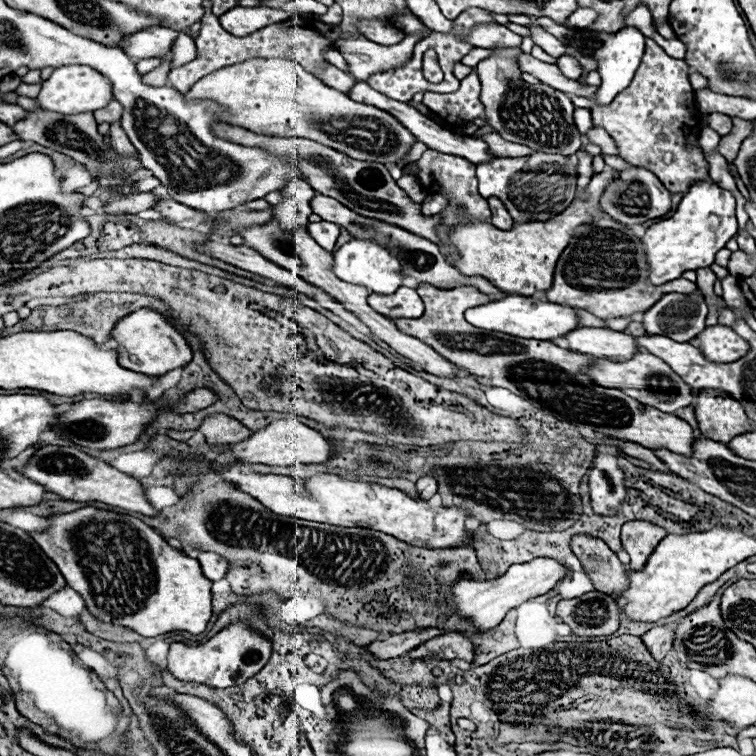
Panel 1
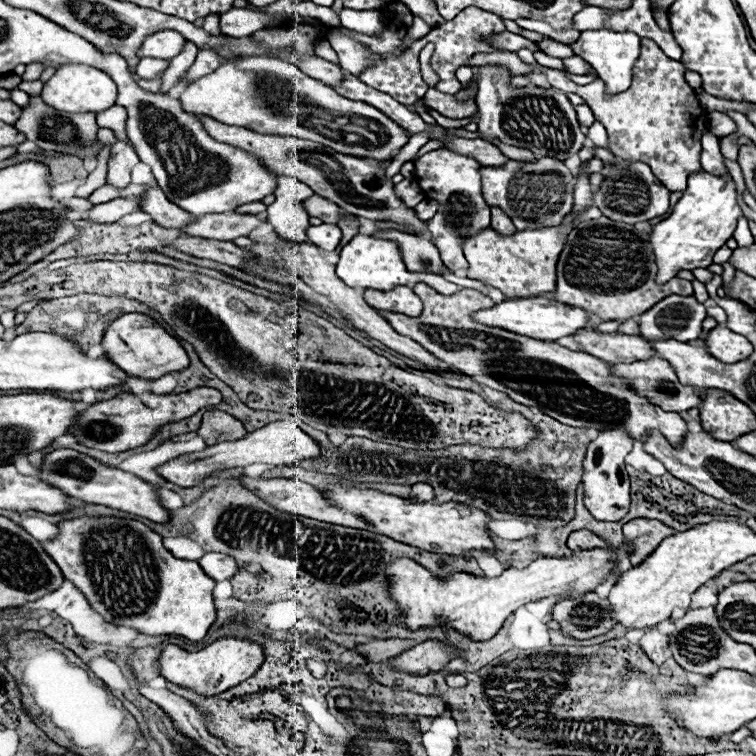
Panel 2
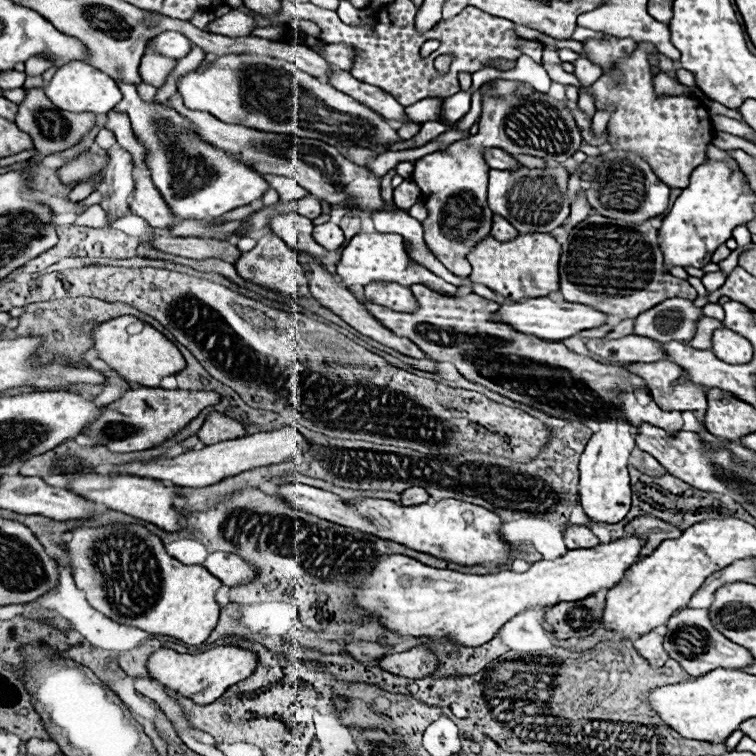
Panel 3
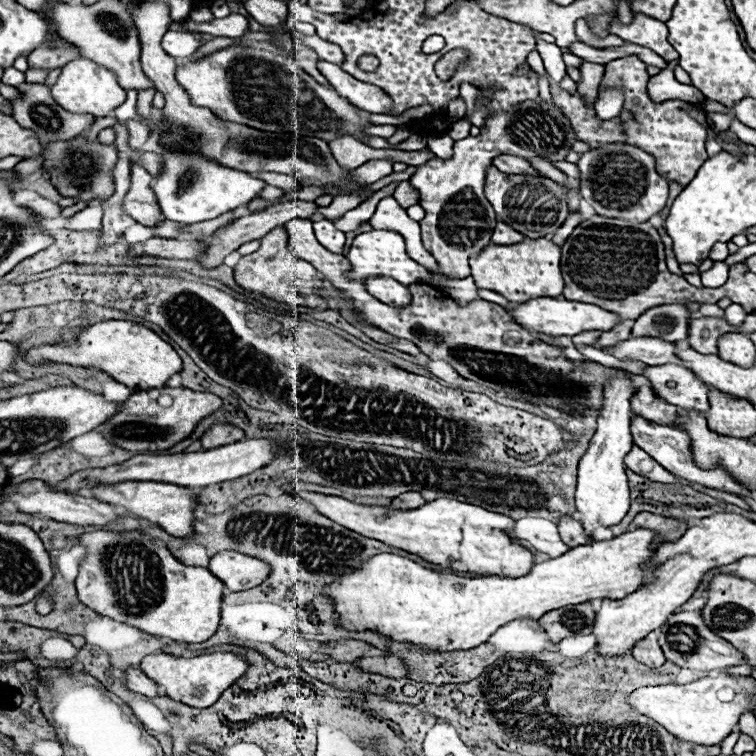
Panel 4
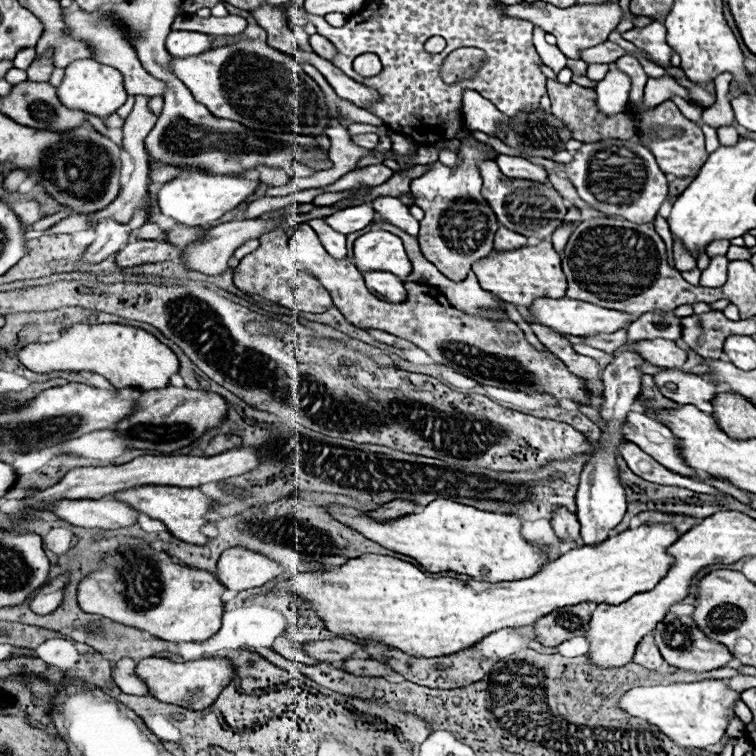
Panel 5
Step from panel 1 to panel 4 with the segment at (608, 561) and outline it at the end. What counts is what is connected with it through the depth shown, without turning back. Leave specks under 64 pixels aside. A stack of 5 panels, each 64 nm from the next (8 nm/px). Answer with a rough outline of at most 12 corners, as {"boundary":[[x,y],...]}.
{"boundary":[[570,516],[558,522],[564,544],[576,548],[594,540]]}

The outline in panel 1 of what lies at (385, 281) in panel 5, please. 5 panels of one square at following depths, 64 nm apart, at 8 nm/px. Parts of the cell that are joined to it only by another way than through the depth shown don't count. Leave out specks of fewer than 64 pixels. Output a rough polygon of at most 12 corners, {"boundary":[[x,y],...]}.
{"boundary":[[414,288],[370,294],[368,304],[388,318],[416,318],[424,302]]}

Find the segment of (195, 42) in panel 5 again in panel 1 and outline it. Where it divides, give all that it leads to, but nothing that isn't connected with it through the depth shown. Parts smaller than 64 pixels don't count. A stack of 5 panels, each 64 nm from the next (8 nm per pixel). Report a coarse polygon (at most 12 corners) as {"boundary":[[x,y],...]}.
{"boundary":[[162,26],[124,36],[122,50],[136,60],[170,52],[176,32]]}

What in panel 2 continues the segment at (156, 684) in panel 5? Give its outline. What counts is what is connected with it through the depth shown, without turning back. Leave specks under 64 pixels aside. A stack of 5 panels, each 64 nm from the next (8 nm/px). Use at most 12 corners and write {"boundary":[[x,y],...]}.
{"boundary":[[228,636],[168,644],[160,676],[212,696],[260,670],[264,648]]}

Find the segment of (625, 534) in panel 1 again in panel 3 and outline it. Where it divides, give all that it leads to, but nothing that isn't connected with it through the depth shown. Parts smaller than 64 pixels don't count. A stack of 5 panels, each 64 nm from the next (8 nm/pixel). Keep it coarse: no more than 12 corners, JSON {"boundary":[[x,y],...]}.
{"boundary":[[638,516],[624,532],[646,534],[640,556],[652,554],[662,540],[680,536],[682,530],[654,518]]}

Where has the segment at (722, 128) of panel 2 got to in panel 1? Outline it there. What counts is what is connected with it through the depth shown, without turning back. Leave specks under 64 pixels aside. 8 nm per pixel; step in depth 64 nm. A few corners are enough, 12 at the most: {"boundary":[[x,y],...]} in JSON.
{"boundary":[[708,114],[708,126],[720,136],[732,130],[732,118]]}

